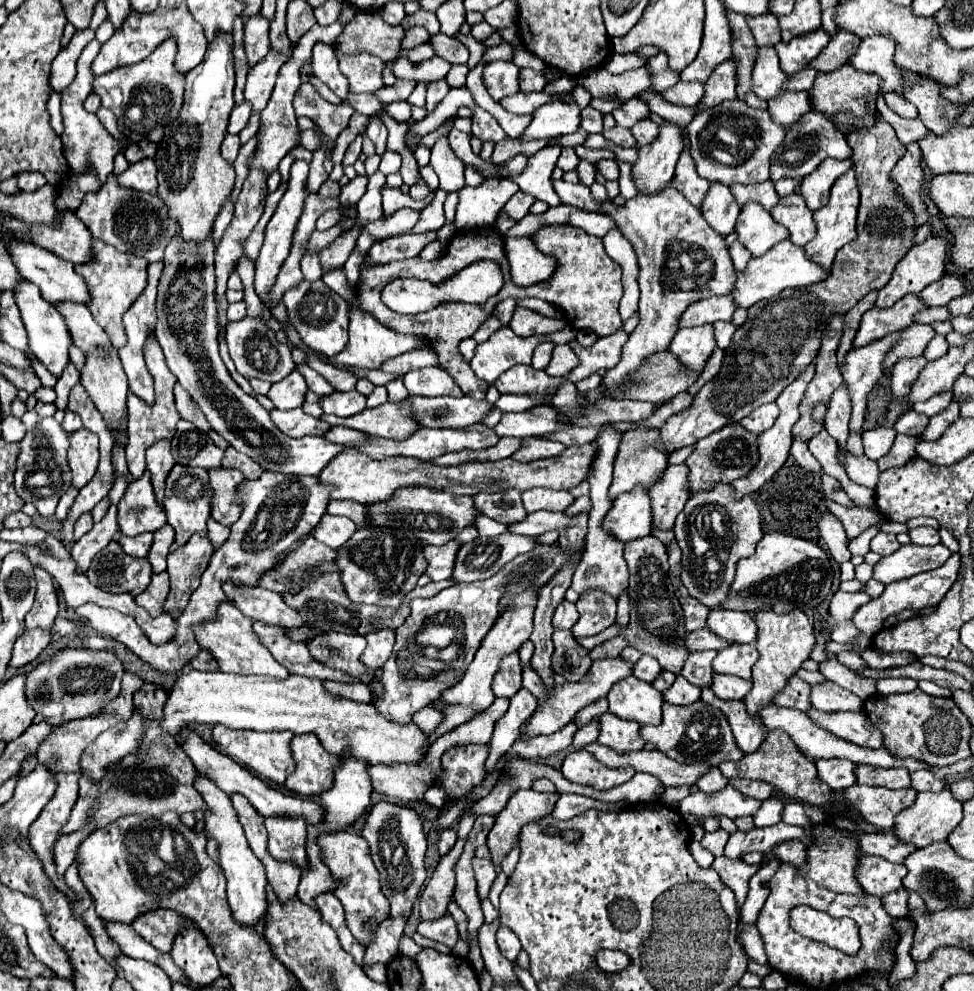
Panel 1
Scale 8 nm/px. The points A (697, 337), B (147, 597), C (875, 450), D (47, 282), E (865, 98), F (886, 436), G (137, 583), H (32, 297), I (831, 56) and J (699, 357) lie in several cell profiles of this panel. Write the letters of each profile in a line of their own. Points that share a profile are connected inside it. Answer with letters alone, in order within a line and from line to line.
A J
B
C F
D
E
G
H
I

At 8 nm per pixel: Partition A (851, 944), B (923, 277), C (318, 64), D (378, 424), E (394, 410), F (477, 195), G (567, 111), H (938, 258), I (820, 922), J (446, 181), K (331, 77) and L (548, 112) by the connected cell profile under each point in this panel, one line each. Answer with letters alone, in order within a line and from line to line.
A I
B H
C K
D E
F
G L
J

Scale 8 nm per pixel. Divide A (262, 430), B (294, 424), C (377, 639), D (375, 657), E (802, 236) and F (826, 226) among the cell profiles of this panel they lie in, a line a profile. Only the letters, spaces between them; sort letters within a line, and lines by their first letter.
A
B
C D
E
F

